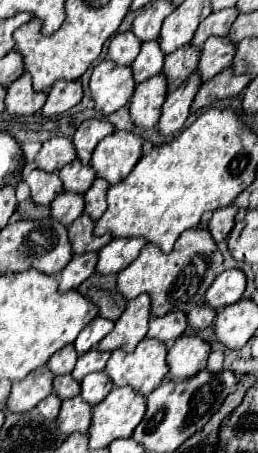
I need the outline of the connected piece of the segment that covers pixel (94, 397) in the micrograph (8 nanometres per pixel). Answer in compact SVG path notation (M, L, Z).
M104 372L88 374L88 376L80 382L80 386L82 386L80 396L86 398L86 402L88 402L90 406L96 406L98 402L102 402L102 400L108 396L108 392L112 390L112 382L110 382L110 378L108 378Z

